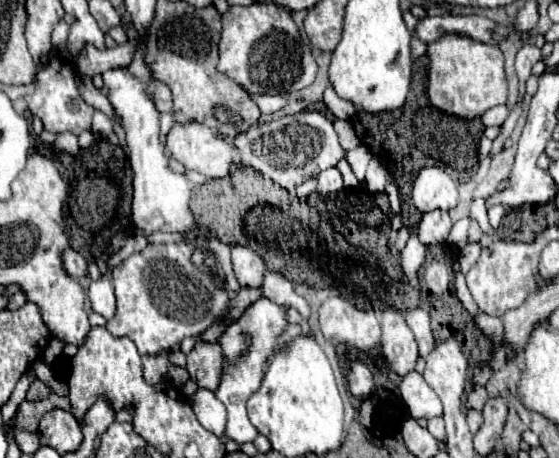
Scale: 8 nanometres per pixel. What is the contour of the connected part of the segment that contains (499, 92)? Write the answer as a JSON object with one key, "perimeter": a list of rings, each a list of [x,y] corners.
{"perimeter":[[[442,34],[436,42],[428,44],[430,58],[428,68],[428,98],[430,102],[454,116],[476,118],[482,116],[490,106],[506,102],[506,76],[504,56],[496,44],[476,42],[462,34]]]}

